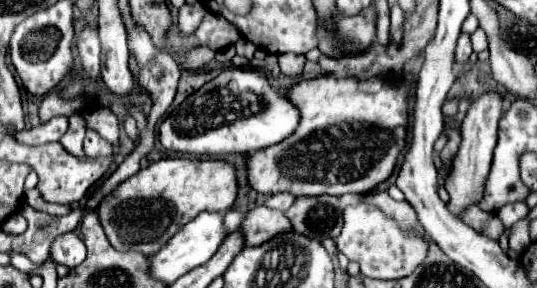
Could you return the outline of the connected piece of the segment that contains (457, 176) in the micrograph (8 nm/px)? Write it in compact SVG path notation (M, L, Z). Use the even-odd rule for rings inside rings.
M485 93L469 107L461 123L461 145L453 159L451 175L445 179L445 189L451 197L447 207L457 219L461 219L469 207L479 205L483 199L483 191L485 191L483 187L485 187L485 181L491 169L493 149L497 145L497 123L501 119L501 105L503 101L497 93Z

